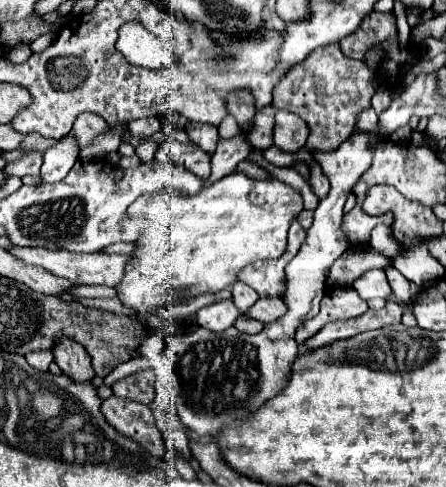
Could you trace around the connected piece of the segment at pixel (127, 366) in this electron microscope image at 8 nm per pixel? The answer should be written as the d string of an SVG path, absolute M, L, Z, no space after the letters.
M131 359L131 361L127 361L127 363L121 363L121 365L117 365L117 367L105 377L105 385L111 387L115 381L119 381L119 379L123 379L123 377L127 377L127 375L133 375L133 373L137 373L137 371L141 371L141 369L147 369L147 367L149 367L149 361L147 361L147 359Z

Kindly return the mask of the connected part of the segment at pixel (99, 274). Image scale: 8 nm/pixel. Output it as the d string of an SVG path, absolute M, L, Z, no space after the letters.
M13 245L11 255L15 255L19 261L27 263L27 265L37 265L43 267L45 271L49 271L55 277L63 277L69 279L73 285L107 285L107 287L115 287L125 273L125 263L129 261L129 257L125 255L103 255L103 253L71 253L65 249L59 251L51 251L51 249L43 249L43 247L19 247Z

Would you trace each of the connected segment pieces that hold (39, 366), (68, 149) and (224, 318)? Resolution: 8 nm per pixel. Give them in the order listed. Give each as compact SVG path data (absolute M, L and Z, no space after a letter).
M35 351L35 353L29 353L29 355L25 355L25 359L27 359L27 363L31 365L31 367L35 367L37 371L47 371L49 369L49 363L53 361L53 355L49 353L49 351Z
M63 139L55 147L47 149L43 155L43 167L41 167L41 179L45 183L59 183L67 177L75 161L79 159L77 141Z
M225 299L225 301L219 301L219 303L213 303L213 305L199 309L197 311L197 325L205 327L209 331L221 333L221 331L229 329L239 315L241 313L235 307L235 303L231 299Z

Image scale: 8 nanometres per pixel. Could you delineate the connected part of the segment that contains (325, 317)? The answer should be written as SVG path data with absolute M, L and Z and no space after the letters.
M329 287L321 311L317 317L309 319L307 323L301 323L297 329L297 343L303 343L305 339L313 337L323 325L339 319L355 319L367 311L367 301L363 301L355 289L351 287Z

